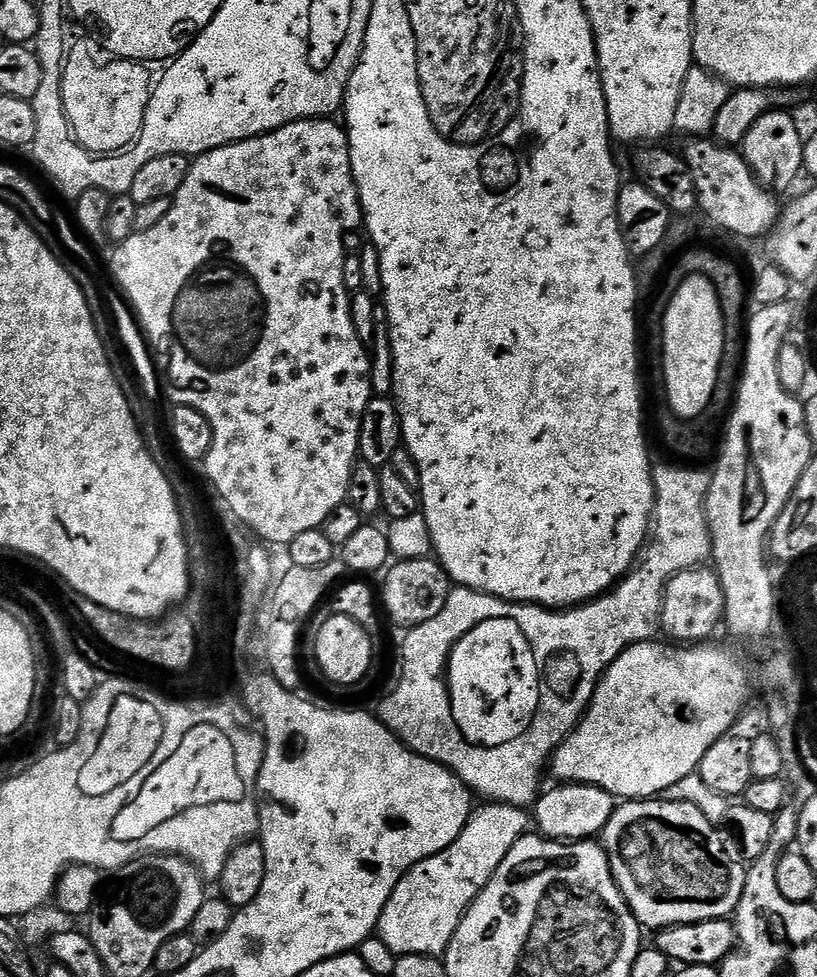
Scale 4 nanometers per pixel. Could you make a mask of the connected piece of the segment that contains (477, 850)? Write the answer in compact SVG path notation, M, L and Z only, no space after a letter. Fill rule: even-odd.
M493 802L484 806L481 812L473 811L462 834L458 834L450 847L418 862L394 886L380 915L378 939L386 942L397 957L443 957L468 907L492 881L514 842L529 831L530 816L523 807Z

